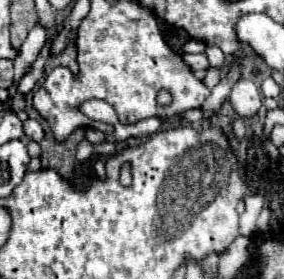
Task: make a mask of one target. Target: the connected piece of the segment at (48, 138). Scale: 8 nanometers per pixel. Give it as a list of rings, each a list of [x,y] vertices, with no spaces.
[[[32,91],[26,95],[26,113],[30,119],[36,119],[44,127],[44,139],[40,141],[42,147],[42,169],[56,169],[60,177],[70,179],[76,165],[76,147],[84,139],[86,129],[78,129],[74,135],[70,135],[66,141],[58,143],[50,131],[50,125],[38,115],[38,111],[32,107]]]

